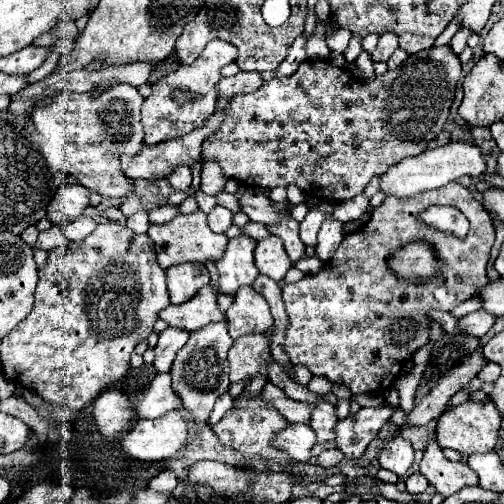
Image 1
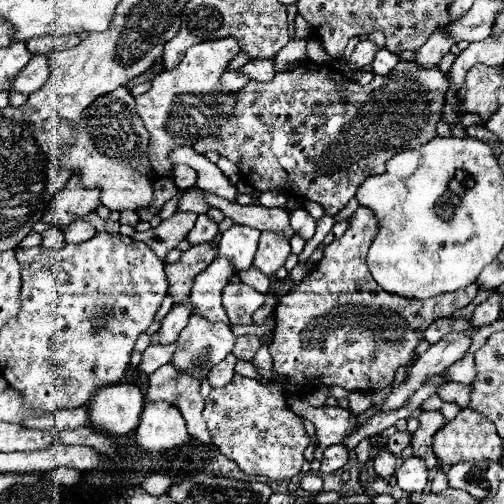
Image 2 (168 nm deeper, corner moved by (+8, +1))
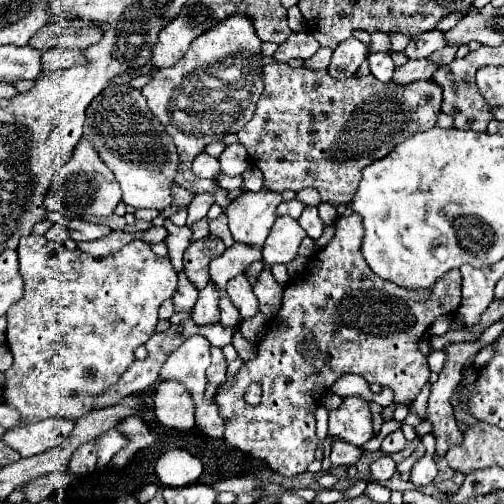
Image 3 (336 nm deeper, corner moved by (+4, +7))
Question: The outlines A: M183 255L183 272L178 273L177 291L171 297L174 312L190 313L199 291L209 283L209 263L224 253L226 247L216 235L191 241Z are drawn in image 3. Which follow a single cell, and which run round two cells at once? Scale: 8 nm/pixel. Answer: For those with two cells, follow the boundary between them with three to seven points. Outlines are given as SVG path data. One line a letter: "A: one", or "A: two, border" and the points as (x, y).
A: two, border (183, 271), (187, 280), (198, 292)

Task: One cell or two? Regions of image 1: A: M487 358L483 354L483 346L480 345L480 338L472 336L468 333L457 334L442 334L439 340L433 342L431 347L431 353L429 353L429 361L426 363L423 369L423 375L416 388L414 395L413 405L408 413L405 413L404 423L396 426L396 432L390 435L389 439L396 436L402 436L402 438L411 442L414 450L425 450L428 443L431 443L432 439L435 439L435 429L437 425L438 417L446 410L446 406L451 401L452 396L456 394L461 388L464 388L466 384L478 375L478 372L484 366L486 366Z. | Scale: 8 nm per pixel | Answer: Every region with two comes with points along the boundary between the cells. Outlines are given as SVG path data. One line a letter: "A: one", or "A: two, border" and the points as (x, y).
A: two, border (436, 421), (431, 420), (418, 426), (407, 426), (400, 433), (401, 435)

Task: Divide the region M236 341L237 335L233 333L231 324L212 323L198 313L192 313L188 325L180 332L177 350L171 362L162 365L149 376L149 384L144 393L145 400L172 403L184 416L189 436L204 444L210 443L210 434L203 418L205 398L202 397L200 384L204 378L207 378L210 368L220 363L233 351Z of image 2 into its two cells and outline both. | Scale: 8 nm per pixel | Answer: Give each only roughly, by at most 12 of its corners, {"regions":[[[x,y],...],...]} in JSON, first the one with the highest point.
{"regions":[[[192,313],[171,363],[201,382],[233,351],[231,324]],[[169,362],[149,376],[147,402],[167,401],[189,436],[207,444],[205,398],[191,374]]]}

